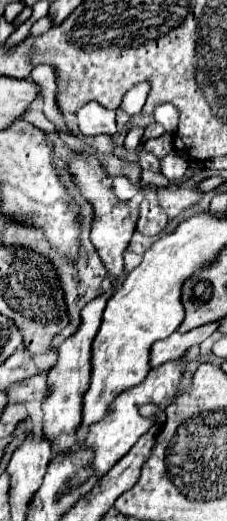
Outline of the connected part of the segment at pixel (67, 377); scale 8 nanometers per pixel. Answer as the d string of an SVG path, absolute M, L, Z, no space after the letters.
M102 294L102 298L96 298L94 302L86 304L82 310L82 324L78 332L64 340L58 346L58 362L56 366L48 372L48 382L50 382L50 394L42 402L44 410L44 428L42 436L50 440L50 444L56 444L56 454L66 454L66 450L72 450L72 446L78 444L76 430L82 424L82 402L84 402L84 392L90 386L90 354L92 354L92 340L98 334L100 322L102 322L102 312L106 308L106 302L110 294Z

